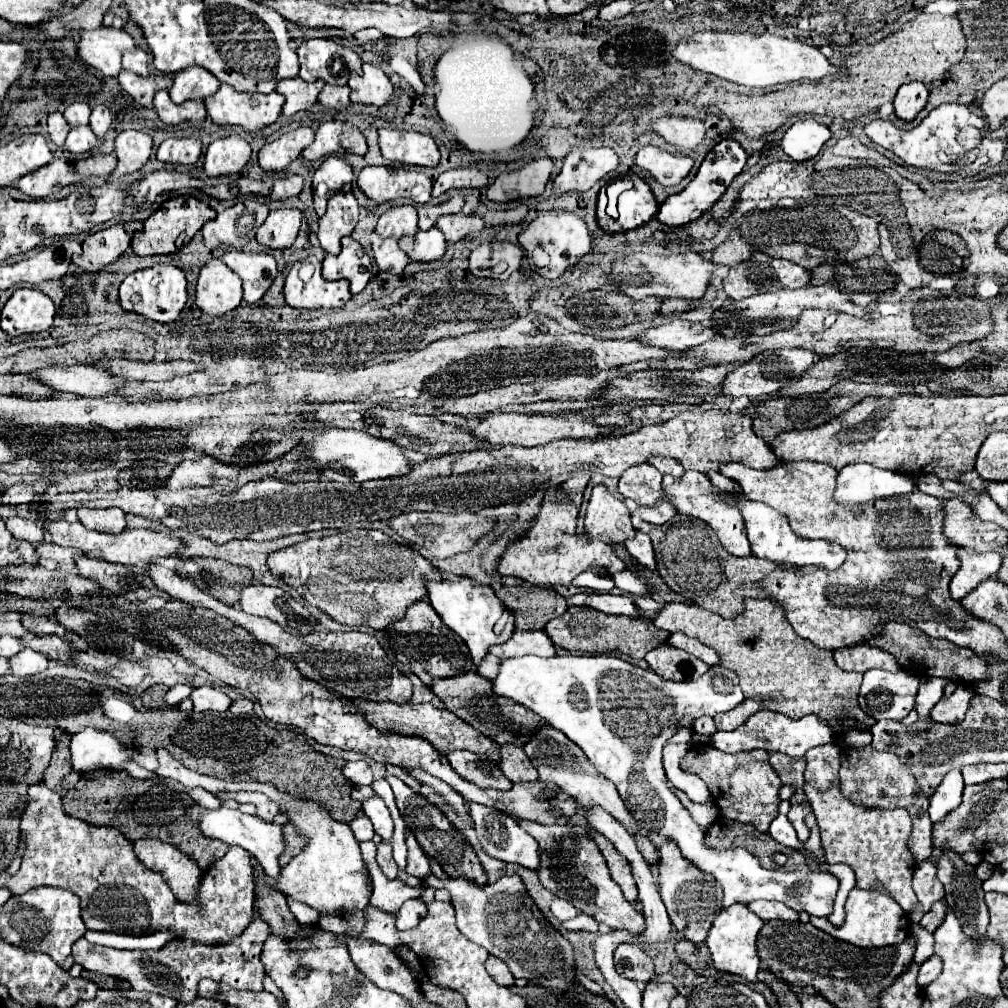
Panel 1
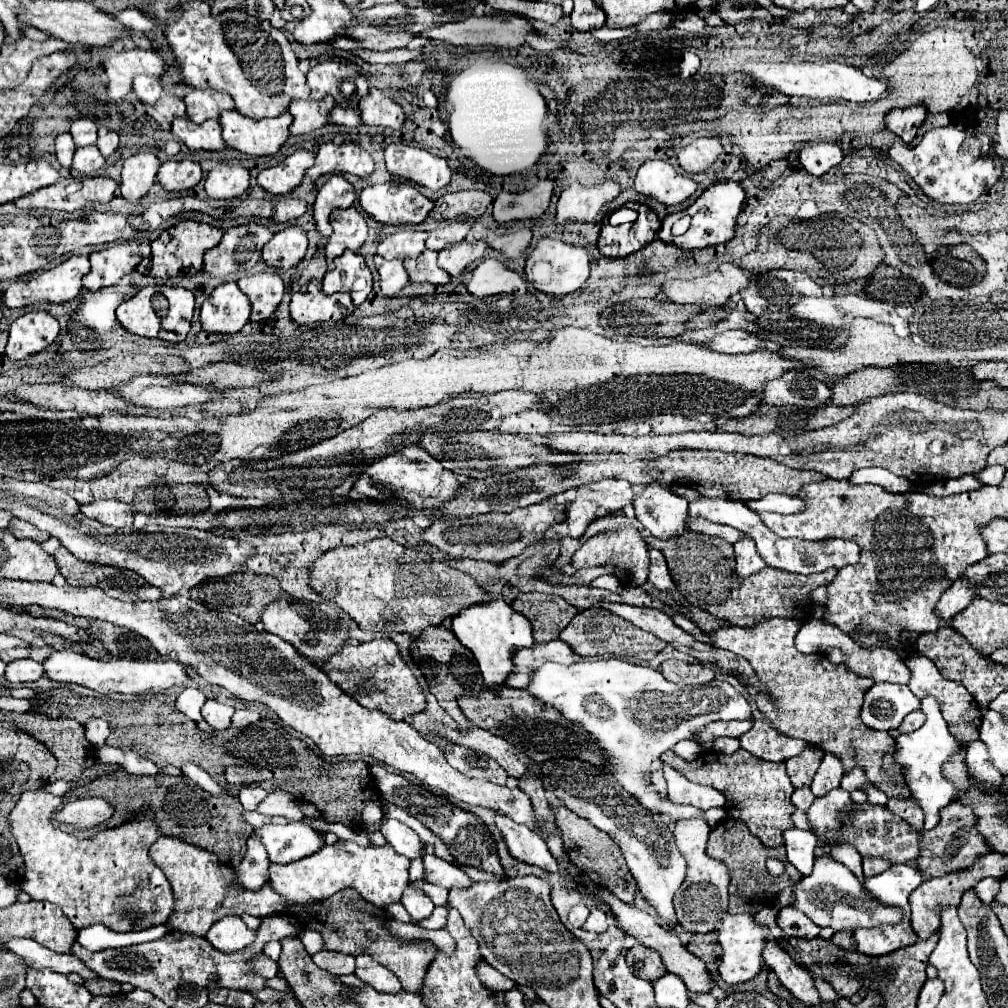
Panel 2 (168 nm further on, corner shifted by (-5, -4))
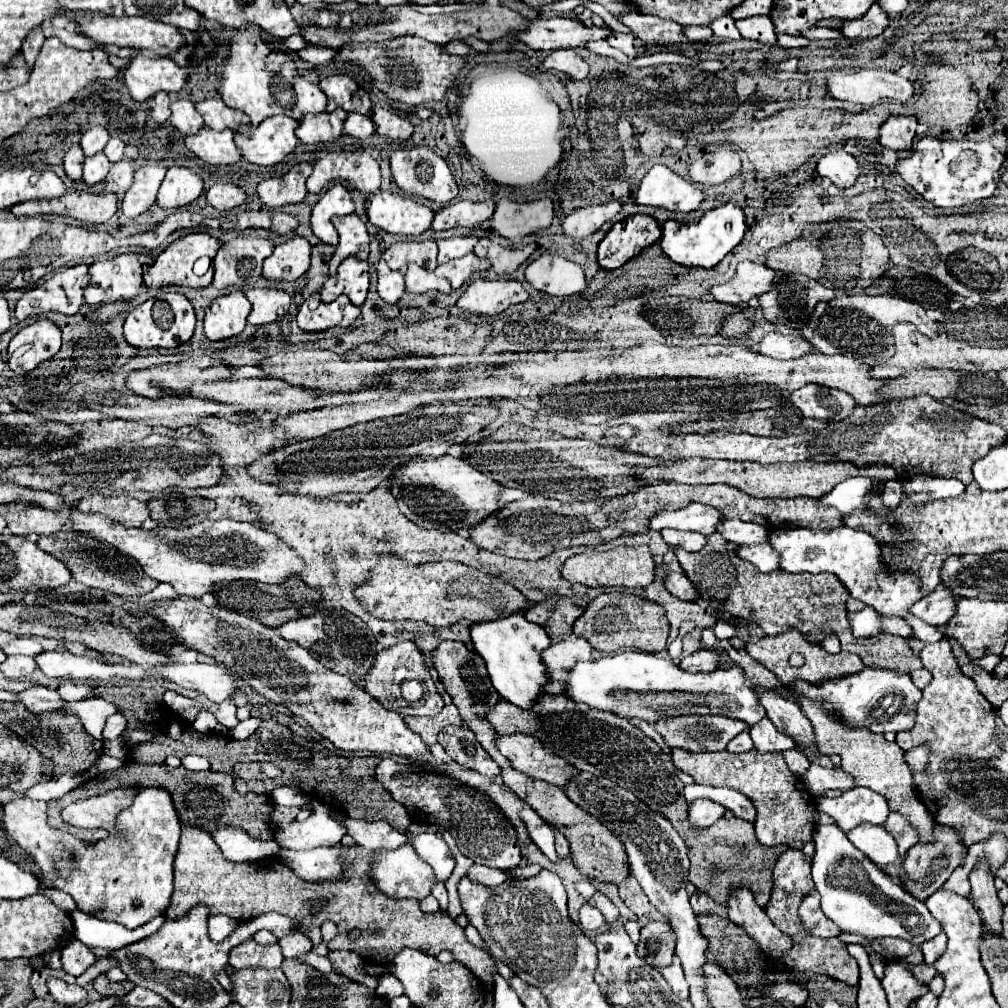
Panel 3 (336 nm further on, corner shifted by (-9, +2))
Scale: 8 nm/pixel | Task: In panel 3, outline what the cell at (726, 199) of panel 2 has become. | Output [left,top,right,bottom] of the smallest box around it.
[660,202,746,268]

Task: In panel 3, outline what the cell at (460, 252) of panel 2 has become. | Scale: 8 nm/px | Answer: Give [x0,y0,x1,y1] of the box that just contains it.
[436,252,488,288]

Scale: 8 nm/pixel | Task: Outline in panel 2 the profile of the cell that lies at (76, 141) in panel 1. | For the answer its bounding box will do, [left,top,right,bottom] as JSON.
[72,146,104,176]

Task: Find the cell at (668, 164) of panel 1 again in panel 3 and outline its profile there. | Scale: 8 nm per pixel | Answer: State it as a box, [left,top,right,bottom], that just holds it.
[636,164,704,212]

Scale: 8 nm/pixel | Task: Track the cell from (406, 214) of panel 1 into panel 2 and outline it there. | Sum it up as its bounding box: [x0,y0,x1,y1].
[378,228,428,260]

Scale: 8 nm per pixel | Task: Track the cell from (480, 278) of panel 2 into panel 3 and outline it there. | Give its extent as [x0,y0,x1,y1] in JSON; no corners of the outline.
[456,278,530,316]

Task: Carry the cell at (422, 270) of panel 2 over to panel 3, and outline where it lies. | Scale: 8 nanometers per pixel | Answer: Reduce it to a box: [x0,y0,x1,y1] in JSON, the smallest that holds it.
[406,264,452,294]

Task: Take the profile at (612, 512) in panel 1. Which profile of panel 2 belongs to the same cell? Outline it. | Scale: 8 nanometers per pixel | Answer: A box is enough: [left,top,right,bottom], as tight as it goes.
[572,528,650,588]

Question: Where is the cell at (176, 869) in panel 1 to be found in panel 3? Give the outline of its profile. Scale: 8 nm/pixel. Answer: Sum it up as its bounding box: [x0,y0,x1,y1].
[166,826,496,984]

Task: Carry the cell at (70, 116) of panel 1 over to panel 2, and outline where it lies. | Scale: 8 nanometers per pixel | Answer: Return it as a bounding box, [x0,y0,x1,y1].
[70,118,96,148]

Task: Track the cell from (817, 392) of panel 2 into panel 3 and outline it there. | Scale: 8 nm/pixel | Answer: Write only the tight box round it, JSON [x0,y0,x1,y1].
[790,384,856,422]

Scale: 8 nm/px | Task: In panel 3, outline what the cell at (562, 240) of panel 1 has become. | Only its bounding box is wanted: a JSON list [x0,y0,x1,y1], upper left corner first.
[526,254,586,296]

